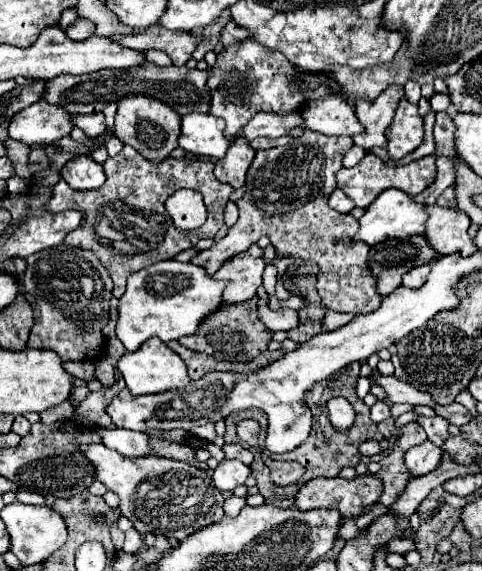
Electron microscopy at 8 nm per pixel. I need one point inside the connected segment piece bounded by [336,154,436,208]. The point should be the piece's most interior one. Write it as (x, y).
(364, 182)

